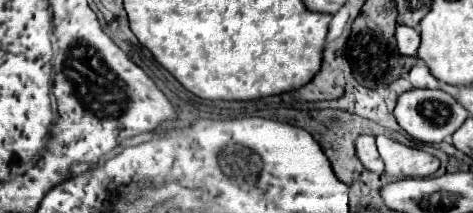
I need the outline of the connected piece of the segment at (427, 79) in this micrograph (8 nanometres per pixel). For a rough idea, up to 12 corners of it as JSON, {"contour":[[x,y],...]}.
{"contour":[[417,62],[409,72],[415,88],[439,88],[439,80],[425,62]]}

